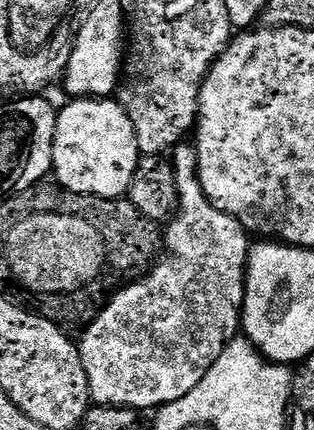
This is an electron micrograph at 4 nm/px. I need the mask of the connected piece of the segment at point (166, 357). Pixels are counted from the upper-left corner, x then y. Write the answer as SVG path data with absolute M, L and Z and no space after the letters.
M177 146L170 155L170 162L176 174L180 201L174 218L166 227L166 254L143 277L119 288L105 303L104 308L96 314L95 319L83 328L84 336L78 339L80 360L86 369L88 393L91 402L101 407L131 407L137 412L143 413L143 411L150 410L149 412L151 412L153 409L165 407L168 403L186 397L186 393L190 393L190 389L194 389L198 385L198 381L202 381L202 377L206 377L206 373L210 373L214 361L218 361L218 357L222 357L222 353L228 347L228 342L234 338L238 331L238 313L244 310L244 285L246 282L248 252L250 250L250 242L248 243L250 235L233 215L227 215L213 207L212 202L208 200L202 189L200 179L196 175L195 146L184 146Z

